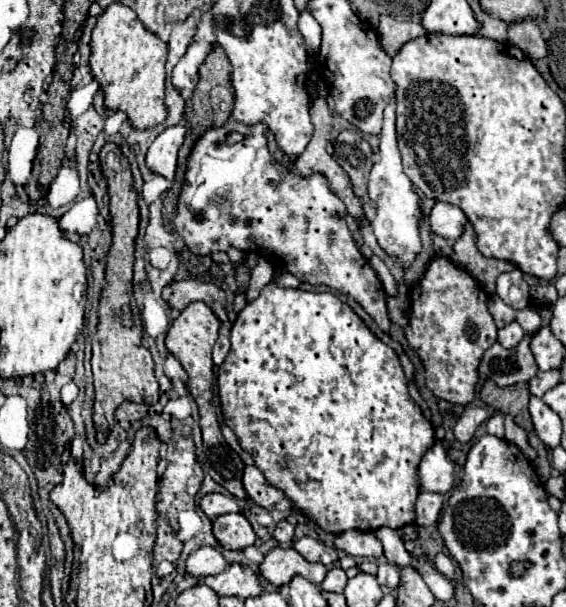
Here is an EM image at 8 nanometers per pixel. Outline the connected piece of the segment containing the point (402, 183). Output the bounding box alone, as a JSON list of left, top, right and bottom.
[368,90,422,268]

